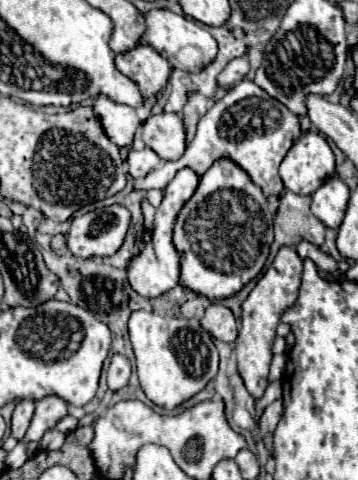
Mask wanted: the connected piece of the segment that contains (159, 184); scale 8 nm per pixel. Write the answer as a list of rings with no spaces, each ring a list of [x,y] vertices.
[[[242,80],[234,88],[230,88],[224,98],[216,100],[214,106],[200,118],[196,136],[190,142],[188,152],[184,152],[180,160],[162,162],[134,188],[164,190],[178,170],[190,168],[198,176],[202,176],[216,160],[228,158],[234,164],[238,164],[250,176],[250,180],[258,188],[262,188],[266,196],[278,196],[284,190],[284,182],[278,176],[278,166],[288,154],[288,150],[292,148],[292,144],[300,138],[300,134],[302,130],[300,130],[300,122],[296,114],[292,114],[282,104],[274,104],[274,98],[270,98],[252,80]]]

